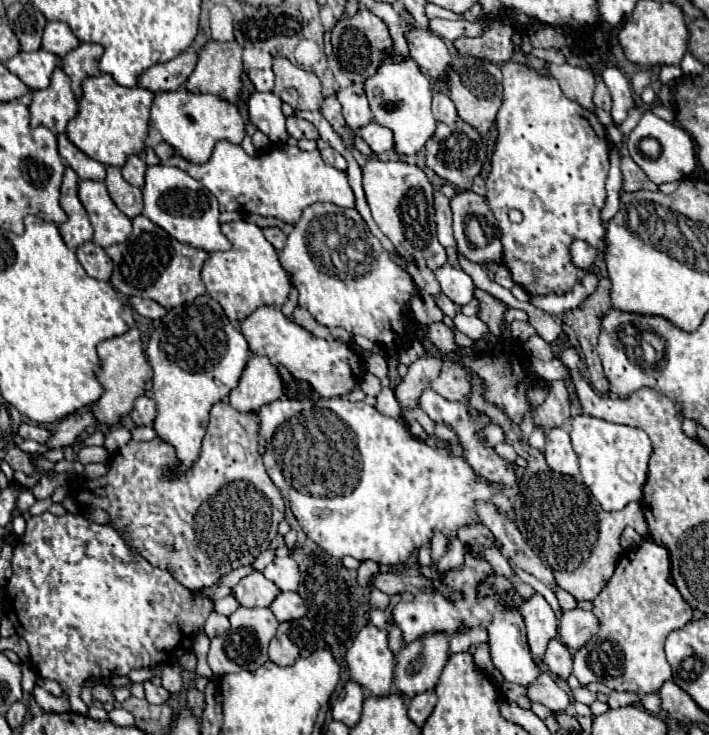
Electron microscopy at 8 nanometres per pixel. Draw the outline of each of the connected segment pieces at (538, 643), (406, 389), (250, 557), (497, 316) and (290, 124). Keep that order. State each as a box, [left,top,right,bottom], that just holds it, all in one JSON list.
[[519,593,557,663],[395,357,441,407],[67,403,285,589],[473,287,507,337],[287,115,319,139]]

